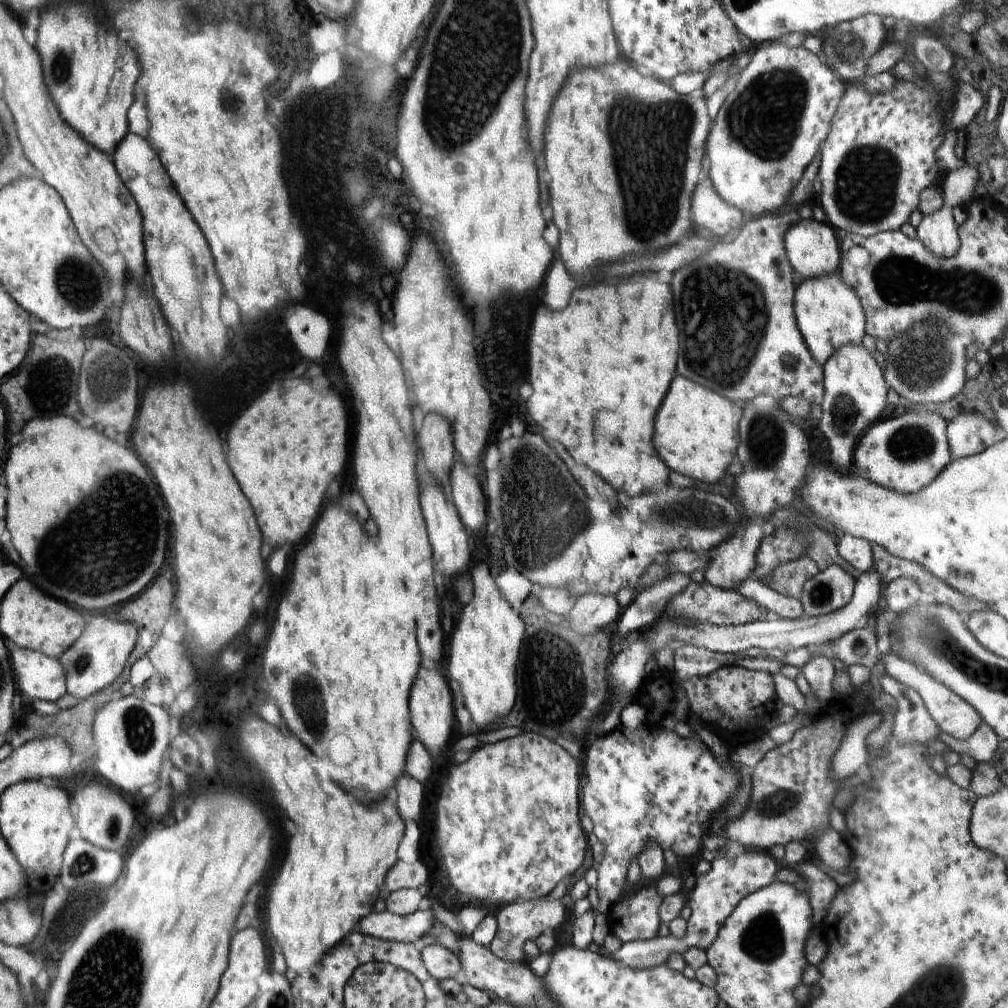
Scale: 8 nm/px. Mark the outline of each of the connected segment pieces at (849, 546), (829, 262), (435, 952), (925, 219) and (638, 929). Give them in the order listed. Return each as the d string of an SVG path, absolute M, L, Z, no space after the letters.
M840 534L839 537L836 546L844 562L861 573L867 573L874 568L871 544L867 540L844 534Z
M810 217L800 220L790 227L784 235L785 254L798 279L825 275L838 271L841 262L841 250L836 243L833 227Z
M440 943L422 948L421 957L426 970L437 981L444 980L444 978L454 978L462 970L459 956L443 947Z
M943 204L940 210L922 217L915 228L917 239L938 258L952 258L959 249L958 225L952 216L952 204Z
M643 888L635 893L624 894L618 902L612 904L607 911L609 930L611 934L617 936L622 942L627 943L631 940L648 940L658 935L660 926L659 906L663 896L656 888Z

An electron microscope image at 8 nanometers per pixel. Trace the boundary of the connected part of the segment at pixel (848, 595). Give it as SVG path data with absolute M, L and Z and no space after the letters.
M827 566L805 582L799 598L803 612L817 617L844 608L851 601L855 582L846 569Z

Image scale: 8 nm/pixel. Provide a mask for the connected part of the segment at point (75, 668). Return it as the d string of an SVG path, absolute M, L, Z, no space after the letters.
M112 612L107 616L91 617L90 624L85 627L86 634L81 634L82 642L78 642L78 646L74 646L66 658L59 660L66 674L67 693L80 700L92 697L127 673L129 656L136 648L138 638L137 626L114 619Z

